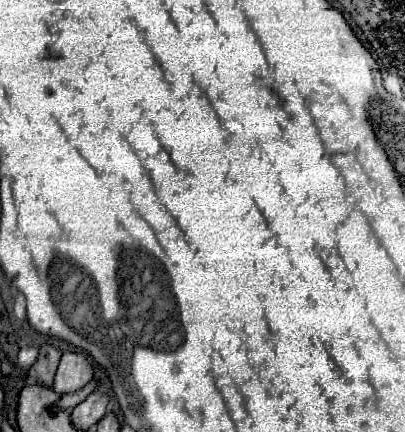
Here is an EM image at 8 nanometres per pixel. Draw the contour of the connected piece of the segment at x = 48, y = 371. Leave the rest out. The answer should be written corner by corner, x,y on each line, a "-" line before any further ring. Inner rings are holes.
49,344
41,346
39,350
39,358
37,362
31,366
29,370
29,378
33,378
37,384
43,384
47,388
51,388
53,384
53,376
55,376
55,370
59,366
59,358
61,358
61,352

